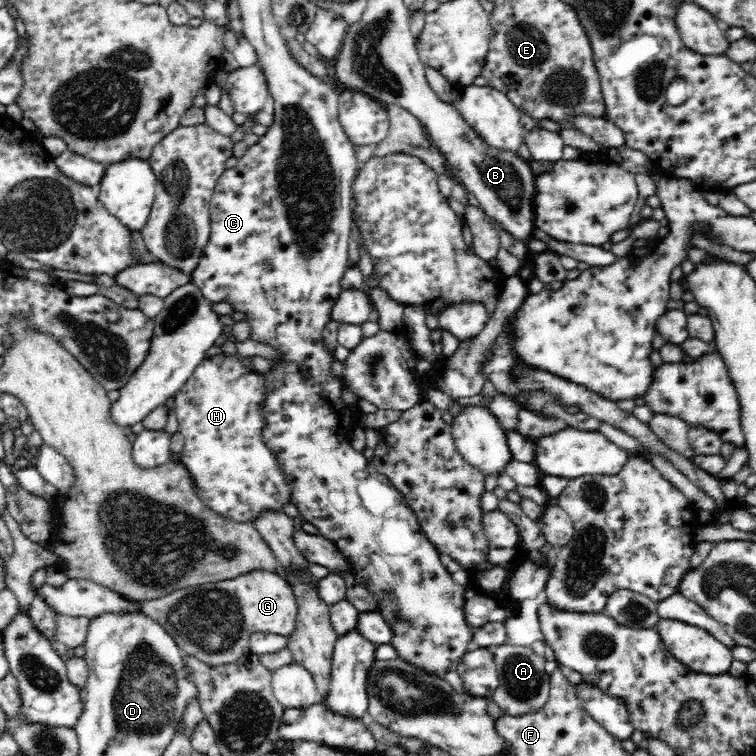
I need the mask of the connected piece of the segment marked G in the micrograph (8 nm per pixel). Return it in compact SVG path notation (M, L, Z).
M252 570L232 580L186 587L140 603L142 614L171 634L184 655L208 666L238 662L251 652L248 640L254 634L280 634L287 638L296 628L297 604L291 585L278 572L266 570Z

